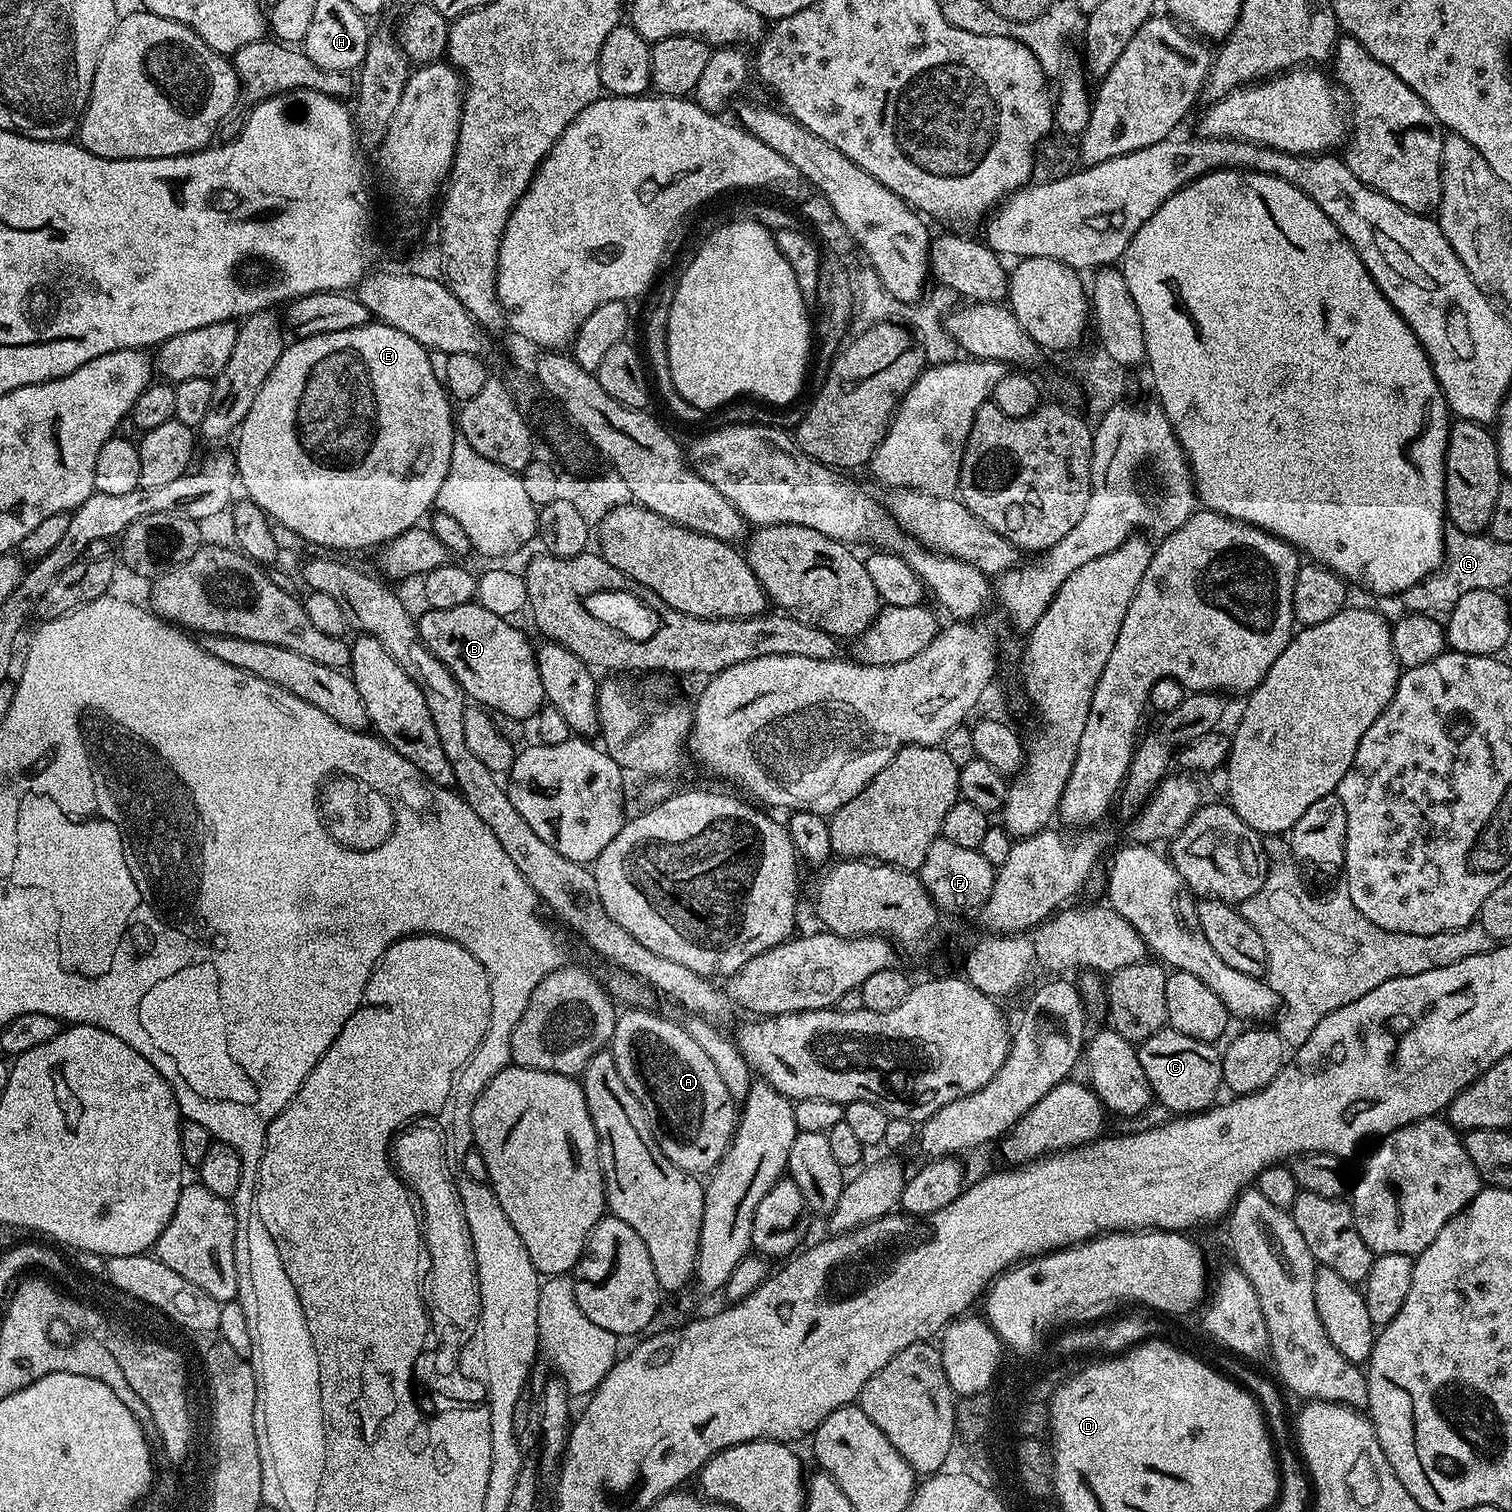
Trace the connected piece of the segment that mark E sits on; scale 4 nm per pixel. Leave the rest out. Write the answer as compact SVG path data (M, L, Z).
M369 322L354 330L338 330L334 334L293 339L278 358L274 370L270 370L266 382L262 382L262 390L258 390L254 406L250 406L250 414L246 414L238 429L240 441L234 449L234 457L239 483L244 483L244 488L248 491L245 492L247 499L263 509L277 525L280 523L294 535L301 536L320 548L372 548L375 544L383 546L398 534L417 527L423 521L420 519L433 511L438 490L442 490L442 482L446 482L446 470L450 470L450 450L458 434L454 427L453 401L438 375L437 365L436 368L432 365L431 358L433 359L429 349L414 342L410 334L402 334L402 330L379 322Z

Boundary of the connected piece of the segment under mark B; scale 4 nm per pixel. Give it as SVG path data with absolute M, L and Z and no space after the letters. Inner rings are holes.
M479 602L453 608L428 608L418 616L420 638L426 647L446 665L460 683L465 697L472 696L477 705L492 712L510 714L510 718L528 722L545 707L544 687L540 677L540 663L536 661L536 648L499 611L483 608Z

